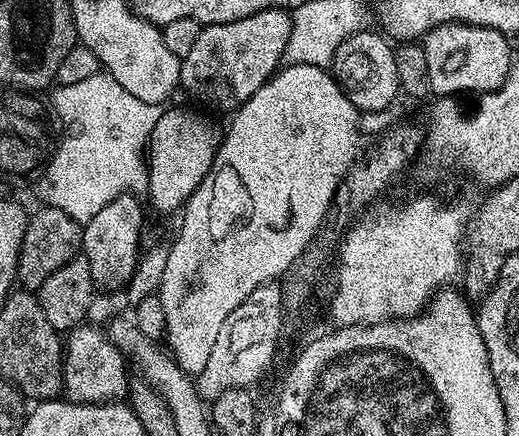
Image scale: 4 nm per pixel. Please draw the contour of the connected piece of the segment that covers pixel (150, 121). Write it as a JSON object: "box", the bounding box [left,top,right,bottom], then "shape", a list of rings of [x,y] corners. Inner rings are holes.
{"box":[39,72,161,224],"shape":[[[107,72],[89,76],[79,84],[57,85],[52,92],[51,109],[54,114],[56,109],[64,125],[64,139],[61,142],[59,139],[39,175],[41,203],[58,208],[83,224],[119,194],[147,187],[148,139],[154,132],[154,124],[158,124],[161,107],[138,100]]]}

